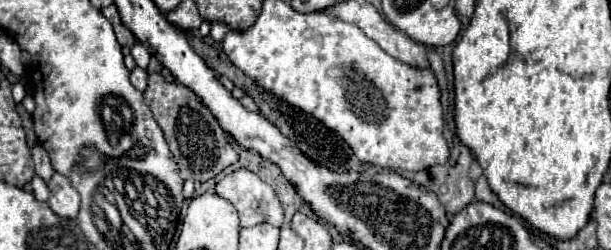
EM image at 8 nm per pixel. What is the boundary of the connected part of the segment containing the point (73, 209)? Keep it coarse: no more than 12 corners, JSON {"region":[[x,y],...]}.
{"region":[[62,174],[48,182],[50,210],[74,220],[80,196]]}

